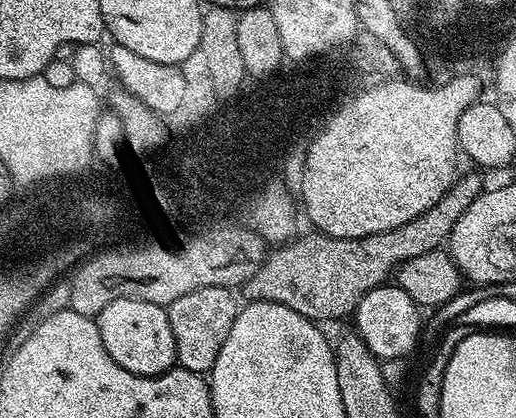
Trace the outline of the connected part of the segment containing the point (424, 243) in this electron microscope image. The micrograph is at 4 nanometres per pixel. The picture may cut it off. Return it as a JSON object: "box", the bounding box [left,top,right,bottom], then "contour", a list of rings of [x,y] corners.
{"box":[246,173,483,324],"contour":[[[459,173],[450,191],[436,200],[428,212],[408,220],[408,224],[400,228],[376,232],[367,238],[329,238],[321,232],[310,232],[299,242],[290,240],[274,248],[278,250],[271,249],[262,267],[246,282],[247,299],[284,304],[315,324],[323,324],[329,318],[349,319],[360,300],[364,300],[372,288],[387,285],[398,267],[416,256],[424,256],[424,252],[439,249],[449,239],[456,220],[460,220],[460,216],[468,212],[468,204],[482,194],[483,175],[478,174]]]}

